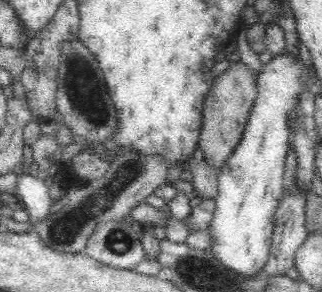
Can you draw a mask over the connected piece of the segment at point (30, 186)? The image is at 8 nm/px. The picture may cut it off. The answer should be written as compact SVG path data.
M24 173L18 176L17 197L19 205L28 213L31 229L50 214L49 207L55 201L49 196L51 186L39 175Z

